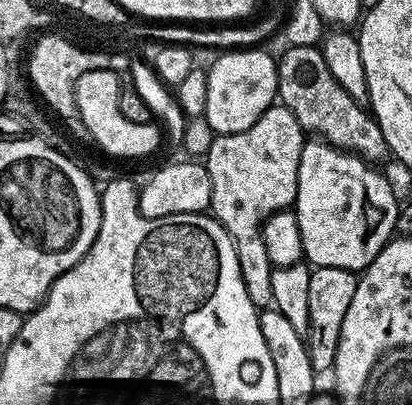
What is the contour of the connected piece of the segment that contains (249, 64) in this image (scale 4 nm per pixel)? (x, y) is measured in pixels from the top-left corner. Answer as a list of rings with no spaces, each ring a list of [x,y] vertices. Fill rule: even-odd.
[[[248,46],[243,50],[228,50],[213,62],[212,68],[207,69],[208,85],[206,86],[206,104],[203,116],[208,120],[214,133],[225,136],[246,130],[258,122],[258,118],[267,108],[272,107],[278,96],[278,64],[271,60],[261,49]]]

